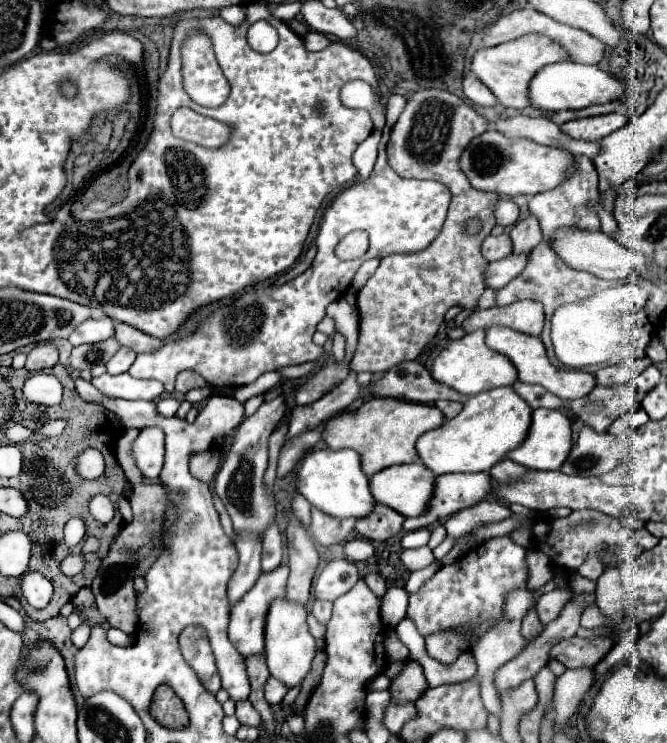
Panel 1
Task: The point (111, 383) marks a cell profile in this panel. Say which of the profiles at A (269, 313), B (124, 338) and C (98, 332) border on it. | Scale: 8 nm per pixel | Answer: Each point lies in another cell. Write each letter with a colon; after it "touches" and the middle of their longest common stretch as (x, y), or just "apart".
A: touches (145, 378)
B: apart
C: apart

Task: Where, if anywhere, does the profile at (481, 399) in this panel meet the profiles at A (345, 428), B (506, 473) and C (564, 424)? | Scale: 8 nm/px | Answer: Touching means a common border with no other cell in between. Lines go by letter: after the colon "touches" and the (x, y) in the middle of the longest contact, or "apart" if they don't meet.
A: touches (421, 435)
B: touches (496, 463)
C: touches (526, 434)

